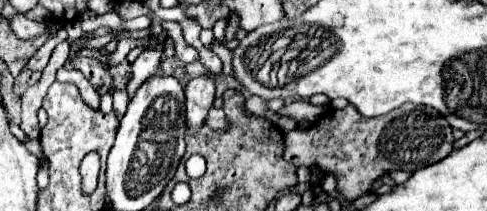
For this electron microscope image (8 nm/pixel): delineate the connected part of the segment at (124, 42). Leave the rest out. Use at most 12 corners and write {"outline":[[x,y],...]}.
{"outline":[[145,38],[120,39],[116,51],[109,57],[109,66],[121,63],[133,48],[148,46]]}

